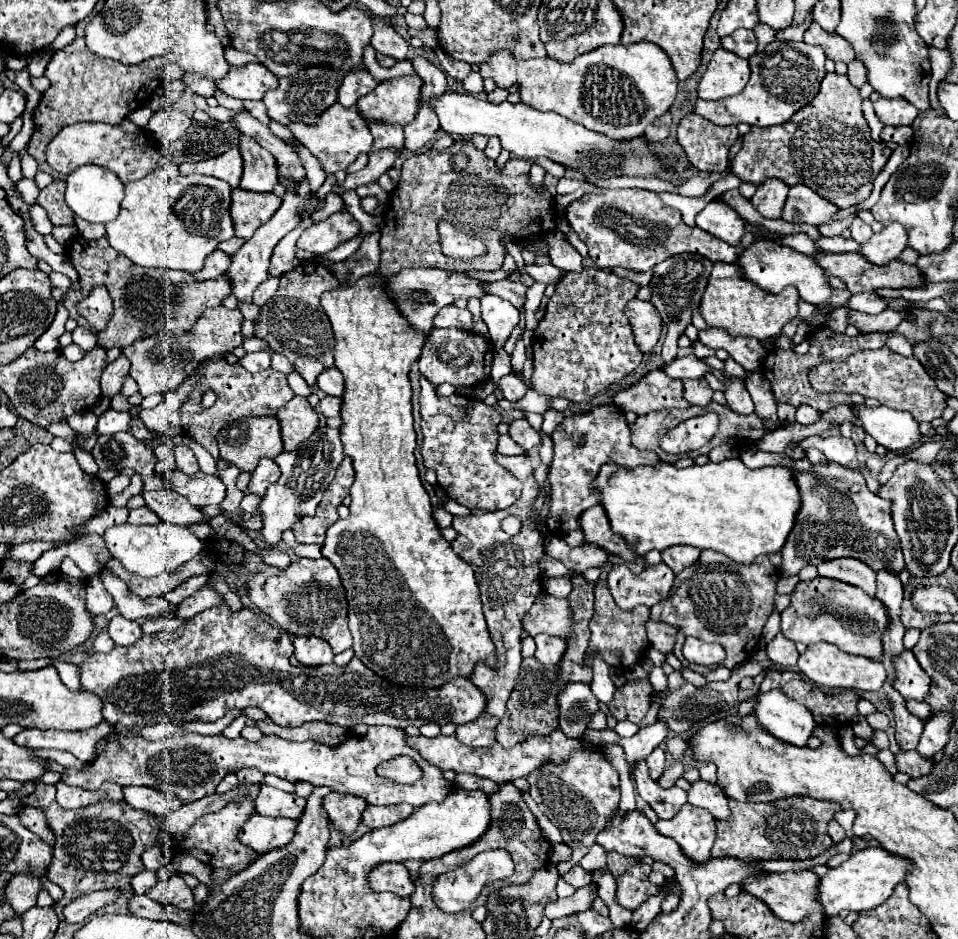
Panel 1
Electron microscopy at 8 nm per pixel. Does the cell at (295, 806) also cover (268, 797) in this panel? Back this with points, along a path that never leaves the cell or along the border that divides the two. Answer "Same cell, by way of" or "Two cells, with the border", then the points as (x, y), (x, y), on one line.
Same cell, by way of (277, 803)

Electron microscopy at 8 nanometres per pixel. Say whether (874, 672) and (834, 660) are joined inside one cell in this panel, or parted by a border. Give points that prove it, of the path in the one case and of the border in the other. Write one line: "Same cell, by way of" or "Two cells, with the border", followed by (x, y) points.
Same cell, by way of (855, 663)

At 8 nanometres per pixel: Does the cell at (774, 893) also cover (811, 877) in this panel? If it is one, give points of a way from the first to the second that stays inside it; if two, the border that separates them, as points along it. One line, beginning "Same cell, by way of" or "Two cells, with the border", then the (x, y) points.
Same cell, by way of (790, 884)

